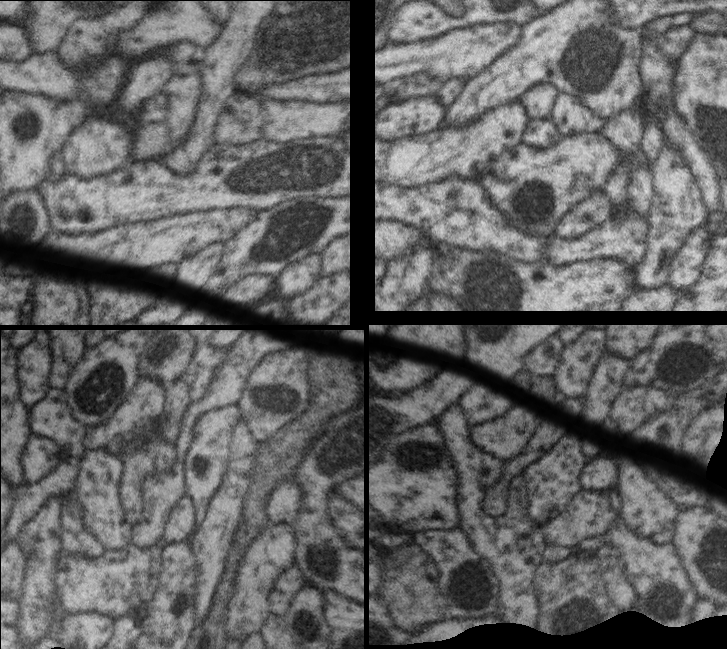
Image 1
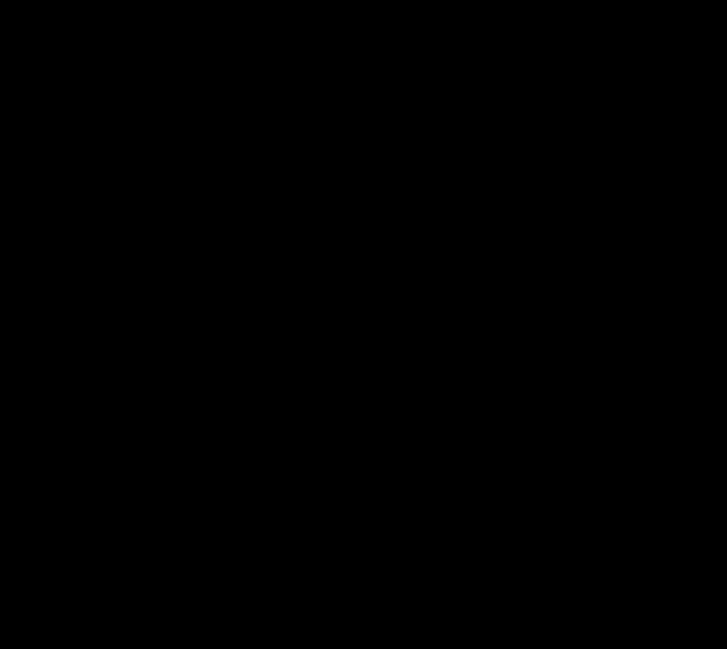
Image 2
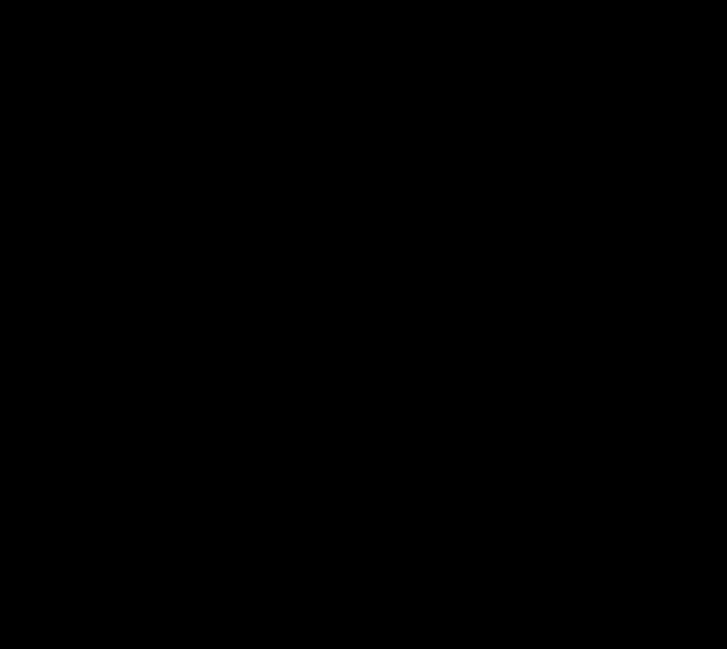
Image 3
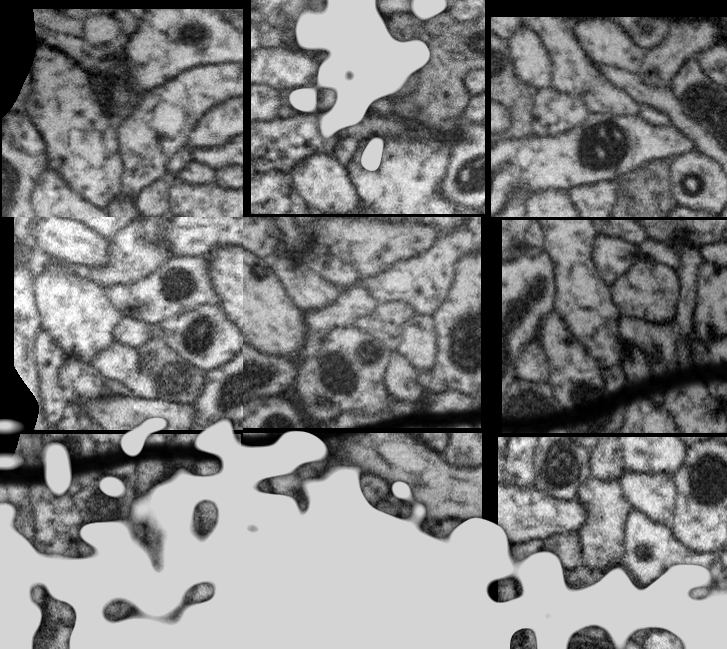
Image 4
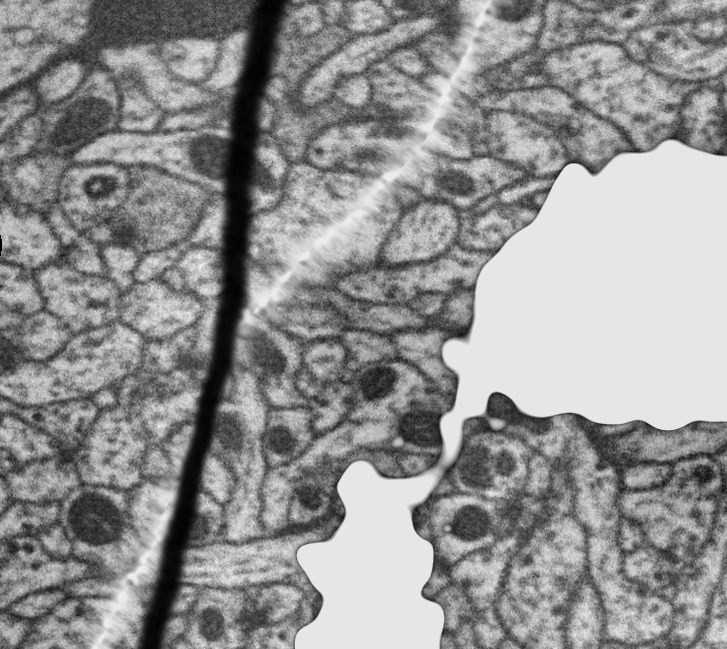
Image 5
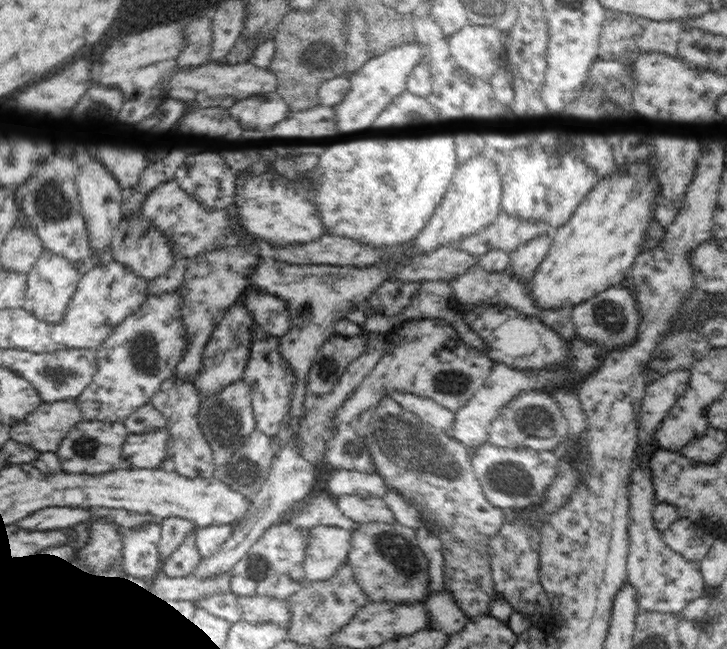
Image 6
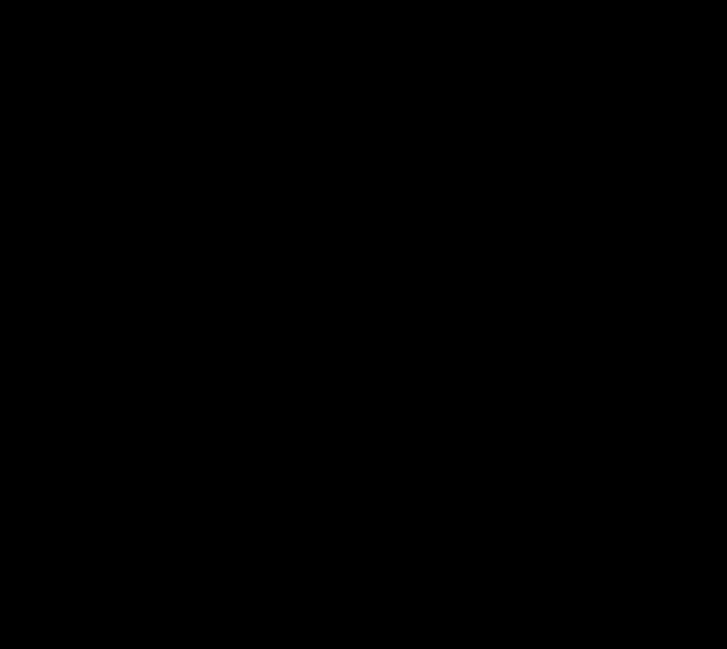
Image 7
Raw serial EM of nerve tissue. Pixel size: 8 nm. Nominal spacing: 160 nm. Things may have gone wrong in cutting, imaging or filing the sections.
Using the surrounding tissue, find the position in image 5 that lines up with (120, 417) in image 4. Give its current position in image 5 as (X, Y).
(660, 440)

